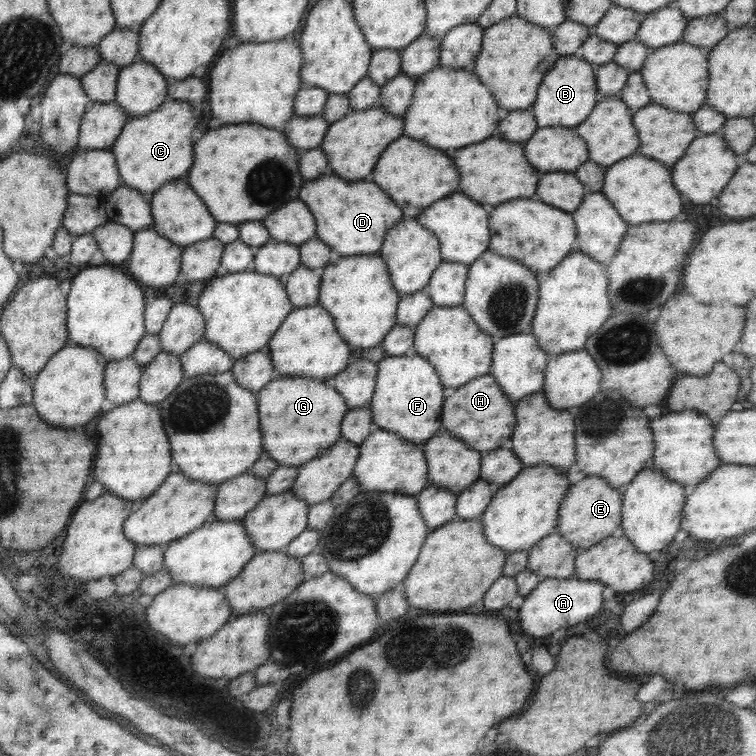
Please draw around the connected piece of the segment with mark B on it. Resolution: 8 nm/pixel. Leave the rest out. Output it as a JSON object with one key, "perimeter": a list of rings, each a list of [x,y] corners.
{"perimeter":[[[560,56],[553,67],[544,74],[532,112],[540,128],[562,126],[572,129],[584,123],[597,101],[595,66],[580,56]]]}

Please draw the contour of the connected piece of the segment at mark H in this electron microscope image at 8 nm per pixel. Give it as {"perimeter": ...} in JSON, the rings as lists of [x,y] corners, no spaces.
{"perimeter":[[[486,373],[446,393],[441,421],[444,424],[442,430],[452,432],[452,436],[464,441],[467,448],[486,454],[494,448],[500,448],[502,440],[511,437],[517,423],[515,403],[501,391],[496,380]]]}

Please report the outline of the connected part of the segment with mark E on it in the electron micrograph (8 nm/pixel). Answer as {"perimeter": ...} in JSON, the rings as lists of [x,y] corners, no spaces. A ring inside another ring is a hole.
{"perimeter":[[[584,476],[581,481],[571,485],[560,503],[557,529],[572,546],[584,550],[598,544],[621,529],[621,514],[623,507],[623,493],[612,488],[607,480],[600,477]]]}

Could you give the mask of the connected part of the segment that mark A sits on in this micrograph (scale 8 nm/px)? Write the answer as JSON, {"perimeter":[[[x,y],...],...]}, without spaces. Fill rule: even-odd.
{"perimeter":[[[574,577],[567,579],[543,579],[525,596],[522,606],[513,614],[520,614],[520,626],[526,634],[548,636],[558,628],[568,628],[580,624],[594,616],[602,606],[602,592],[605,584],[595,580],[580,580]]]}

